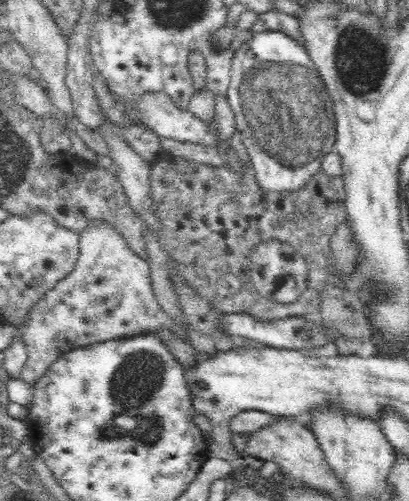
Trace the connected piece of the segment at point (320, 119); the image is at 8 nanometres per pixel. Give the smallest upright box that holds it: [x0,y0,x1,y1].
[227,31,336,192]

